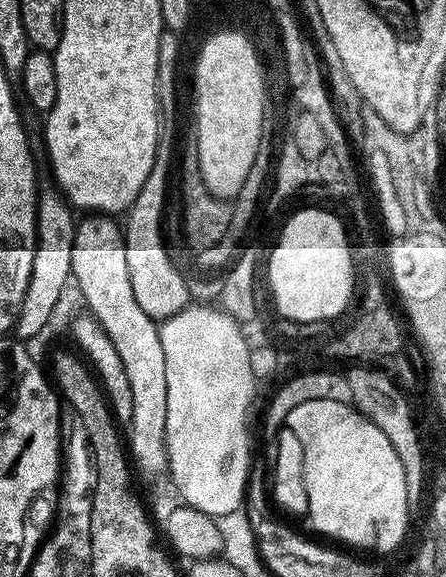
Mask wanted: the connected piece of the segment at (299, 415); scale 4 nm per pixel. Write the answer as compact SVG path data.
M312 399L310 403L301 403L298 407L293 407L287 416L286 428L289 428L297 435L298 442L301 443L304 452L304 489L308 492L308 509L306 516L311 517L311 525L319 533L324 533L327 537L332 537L335 541L344 541L347 545L356 545L359 549L372 549L375 553L391 553L403 541L403 536L407 533L407 500L405 499L405 471L401 471L401 459L397 451L393 451L393 443L368 419L359 412L354 404L333 403L333 399Z

